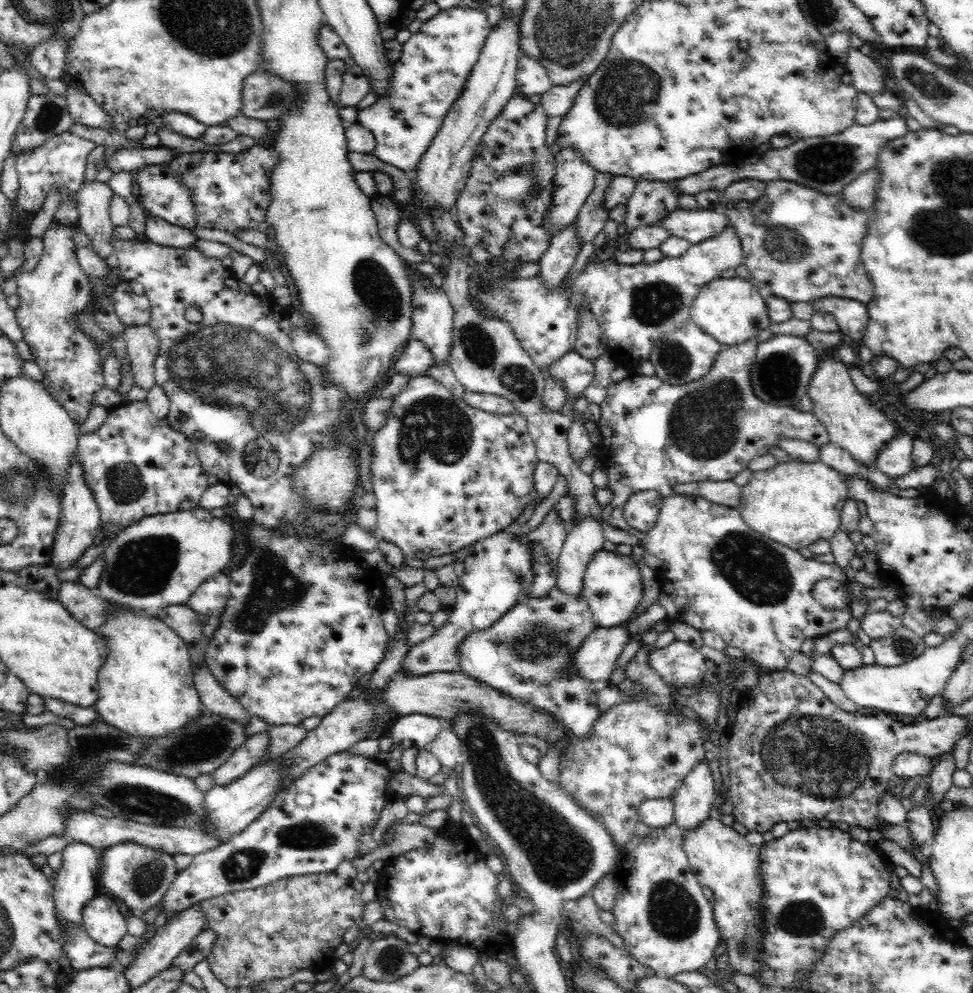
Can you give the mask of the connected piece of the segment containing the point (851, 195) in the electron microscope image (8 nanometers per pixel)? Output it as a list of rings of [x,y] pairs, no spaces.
[[[873,167],[860,174],[851,184],[848,184],[839,194],[839,197],[852,210],[858,212],[871,210],[876,188],[878,188],[876,184],[878,184],[877,170]]]

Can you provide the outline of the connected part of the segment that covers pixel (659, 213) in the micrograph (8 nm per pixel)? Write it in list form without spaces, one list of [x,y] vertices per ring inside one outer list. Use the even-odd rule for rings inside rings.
[[[643,181],[636,184],[632,196],[625,202],[626,214],[623,223],[628,234],[642,226],[660,225],[662,220],[666,220],[674,210],[677,210],[676,199],[679,196],[673,192],[672,186],[674,182]]]

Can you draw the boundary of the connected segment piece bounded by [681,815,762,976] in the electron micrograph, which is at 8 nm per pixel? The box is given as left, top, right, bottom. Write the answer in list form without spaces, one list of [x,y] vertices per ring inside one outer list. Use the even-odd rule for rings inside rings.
[[[708,816],[694,828],[682,831],[682,850],[690,863],[690,869],[702,887],[710,888],[716,896],[712,902],[720,940],[728,943],[729,964],[738,972],[754,974],[759,969],[759,954],[762,951],[760,933],[760,898],[762,883],[758,879],[757,845],[750,845],[744,835],[721,821],[721,816]]]

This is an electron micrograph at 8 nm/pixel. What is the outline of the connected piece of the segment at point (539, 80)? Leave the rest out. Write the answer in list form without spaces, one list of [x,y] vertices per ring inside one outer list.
[[[521,55],[515,74],[518,95],[541,95],[553,87],[548,71],[537,60]]]

